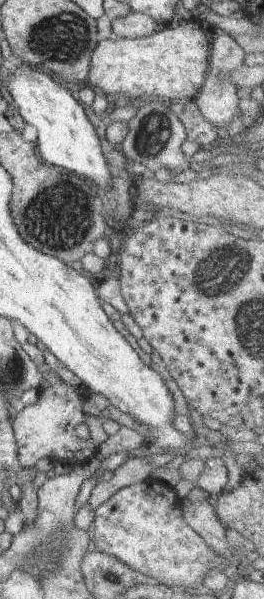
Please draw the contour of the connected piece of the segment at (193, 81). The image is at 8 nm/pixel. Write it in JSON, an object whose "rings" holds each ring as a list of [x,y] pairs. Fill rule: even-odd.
{"rings":[[[185,17],[181,24],[166,26],[164,30],[154,31],[150,35],[137,38],[119,38],[110,36],[107,40],[102,37],[93,50],[88,82],[93,89],[102,89],[105,94],[115,101],[127,98],[162,99],[168,103],[194,100],[205,84],[207,71],[210,69],[209,57],[213,34],[201,24],[200,20]]]}

